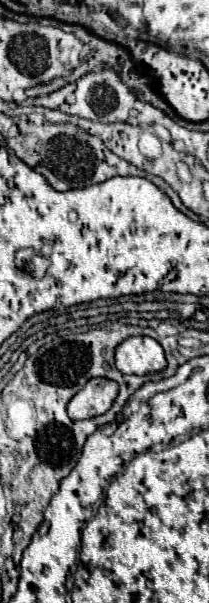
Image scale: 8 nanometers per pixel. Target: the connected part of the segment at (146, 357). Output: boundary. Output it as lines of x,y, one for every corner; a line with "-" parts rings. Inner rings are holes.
128,337
116,347
116,369
126,375
148,375
166,365
164,349
152,337

